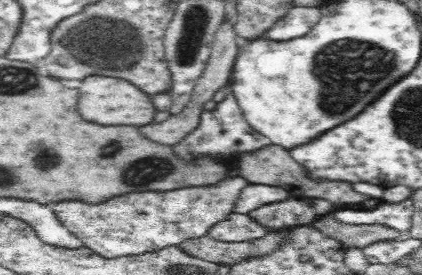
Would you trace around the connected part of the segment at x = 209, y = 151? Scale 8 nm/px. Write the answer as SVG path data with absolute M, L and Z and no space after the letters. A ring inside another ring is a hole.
M231 72L231 76L222 84L223 100L210 111L201 111L197 126L189 131L181 142L171 146L171 155L177 158L183 167L195 166L195 164L205 160L219 163L226 170L233 169L239 166L240 159L246 155L257 153L258 150L265 149L271 144L267 138L259 136L258 131L255 131L246 120L243 120L244 116L238 106L237 98L233 94L232 87L233 76Z

